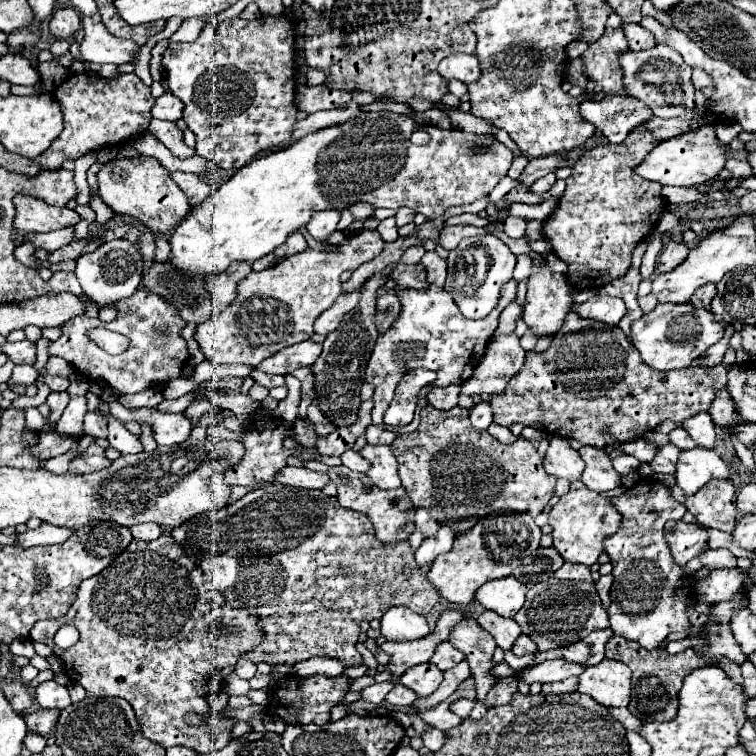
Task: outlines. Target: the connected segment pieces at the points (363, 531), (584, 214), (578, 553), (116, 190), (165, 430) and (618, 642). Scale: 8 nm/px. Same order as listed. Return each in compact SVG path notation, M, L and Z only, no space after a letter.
M272 484L264 490L254 490L250 494L246 494L244 498L230 502L228 506L224 506L218 512L204 512L200 516L194 516L190 520L186 520L182 526L176 526L172 532L174 542L178 542L178 546L182 546L182 550L186 550L188 558L194 558L194 562L202 568L202 572L206 574L208 582L222 592L222 596L226 598L228 606L240 608L240 610L250 610L252 614L258 614L258 628L264 632L264 638L258 646L254 646L254 650L250 650L250 654L244 654L242 660L252 660L254 664L258 662L268 662L272 666L276 664L286 664L286 666L294 666L302 660L314 658L314 656L330 656L340 660L346 666L360 666L362 664L362 656L356 650L358 644L358 626L362 620L374 620L374 618L382 618L382 614L386 610L390 610L392 606L406 606L418 614L428 614L440 600L440 596L436 594L436 590L432 588L432 584L426 580L426 572L428 566L418 566L414 560L414 552L410 550L408 542L396 542L396 544L382 544L374 538L374 528L370 518L366 518L366 514L356 512L356 510L346 510L338 504L338 500L334 496L326 496L322 494L322 490L298 490L298 488L288 488L288 486L280 486L280 484Z
M638 126L624 144L594 146L572 164L572 176L566 178L560 204L544 222L544 238L550 242L552 252L568 262L566 276L574 288L600 288L624 276L634 246L656 228L666 206L660 194L662 186L632 172L656 144L658 140L644 126Z
M576 480L570 484L568 494L560 496L560 500L552 506L548 524L554 528L554 548L564 560L578 564L594 564L604 550L604 538L618 530L620 514L618 510L614 510L612 498L598 496L590 492L580 480Z
M148 156L110 160L98 172L98 186L102 200L112 208L114 214L124 214L140 220L152 232L168 234L174 230L190 210L190 202L182 188L170 178L170 172Z
M140 408L140 410L122 410L124 416L120 416L124 422L126 420L136 420L138 424L150 424L154 432L154 440L162 446L172 446L180 444L190 438L192 422L184 418L182 414L166 414L158 412L154 408Z
M614 636L614 638L610 638L606 642L606 658L620 660L632 670L632 698L630 698L628 710L642 722L666 722L666 720L672 720L676 716L676 712L678 712L678 692L682 688L682 680L688 674L692 674L696 668L716 664L716 666L724 668L724 672L734 682L742 684L740 666L736 662L730 662L728 658L710 660L710 658L706 658L706 654L698 654L696 650L690 650L690 648L686 648L684 652L680 652L676 656L670 656L664 648L646 650L646 648L638 646L636 642L624 640L622 636Z

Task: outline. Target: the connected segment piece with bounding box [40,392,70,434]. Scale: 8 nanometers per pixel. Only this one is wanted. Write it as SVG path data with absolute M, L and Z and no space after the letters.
M52 392L52 394L48 396L46 404L50 406L50 416L46 418L46 422L48 422L48 424L40 430L42 434L48 434L48 432L52 432L52 430L54 430L54 422L58 422L58 418L62 416L62 410L66 408L68 398L70 398L70 394L66 394L66 392Z

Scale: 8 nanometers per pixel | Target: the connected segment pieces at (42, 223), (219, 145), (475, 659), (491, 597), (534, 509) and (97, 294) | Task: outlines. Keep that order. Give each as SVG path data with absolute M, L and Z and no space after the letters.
M18 196L14 198L16 204L16 218L14 218L14 230L16 234L26 232L50 232L56 228L74 226L80 220L80 214L76 210L70 210L66 206L50 206L34 196Z
M276 14L276 16L258 16L254 20L242 20L242 18L230 18L220 24L204 24L200 36L194 42L180 42L170 44L164 52L164 70L166 70L166 84L168 90L184 102L184 122L188 128L196 134L196 154L210 160L214 166L224 170L240 170L242 166L250 164L258 152L264 150L280 150L292 144L292 128L296 124L296 106L294 106L294 90L296 90L296 64L294 64L294 44L296 44L296 24L288 18L288 14Z
M462 620L450 630L450 644L466 656L476 680L478 700L482 700L494 686L494 678L490 674L492 652L496 648L494 638L486 630L482 630L476 620Z
M508 576L508 578L486 582L476 592L476 600L486 610L494 610L506 618L512 618L522 608L526 592L528 592L526 584L518 582L514 576Z
M426 406L424 410L420 410L418 430L410 434L398 434L390 448L398 460L402 488L416 508L426 508L428 512L466 512L466 518L458 518L454 522L440 520L442 526L448 524L458 534L470 530L474 522L478 522L478 518L484 518L492 510L516 510L538 516L548 500L554 496L556 478L544 472L542 458L530 440L518 438L516 444L500 444L486 430L472 428L468 420L468 410L460 406L452 408L450 412L440 412L432 406Z
M110 240L104 242L98 250L84 254L76 260L76 278L80 280L80 286L90 300L94 300L100 306L108 306L136 292L142 280L142 256L132 242Z

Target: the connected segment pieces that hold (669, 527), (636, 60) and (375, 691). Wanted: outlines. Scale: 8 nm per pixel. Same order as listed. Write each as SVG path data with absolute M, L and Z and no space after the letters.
M682 520L666 522L664 536L672 550L674 562L680 566L684 566L690 558L694 558L704 548L704 544L708 540L708 534L702 526L686 524Z
M656 44L646 52L626 52L620 56L620 66L624 70L624 86L626 92L638 100L642 100L654 116L660 118L676 118L690 112L694 104L694 84L692 84L692 68L684 64L682 56L664 46Z
M376 682L364 690L360 690L360 700L364 702L370 702L370 704L380 704L384 700L384 696L394 688L394 682Z

